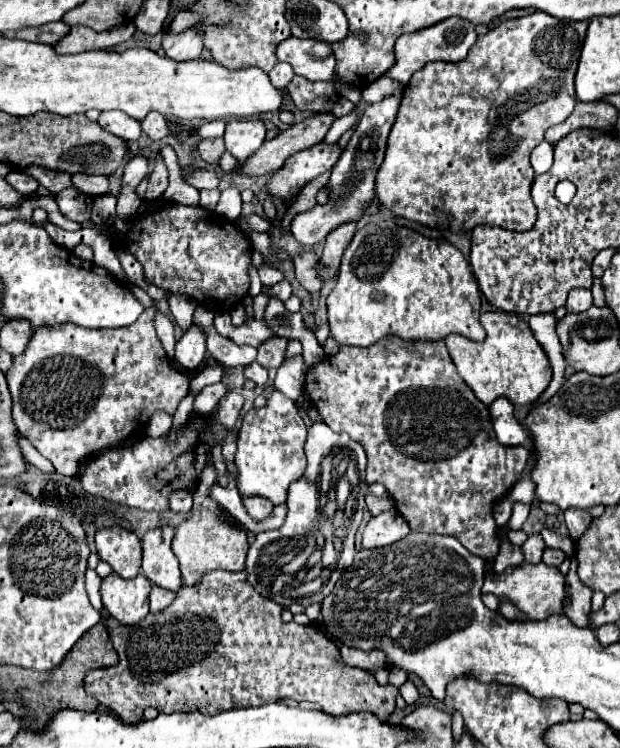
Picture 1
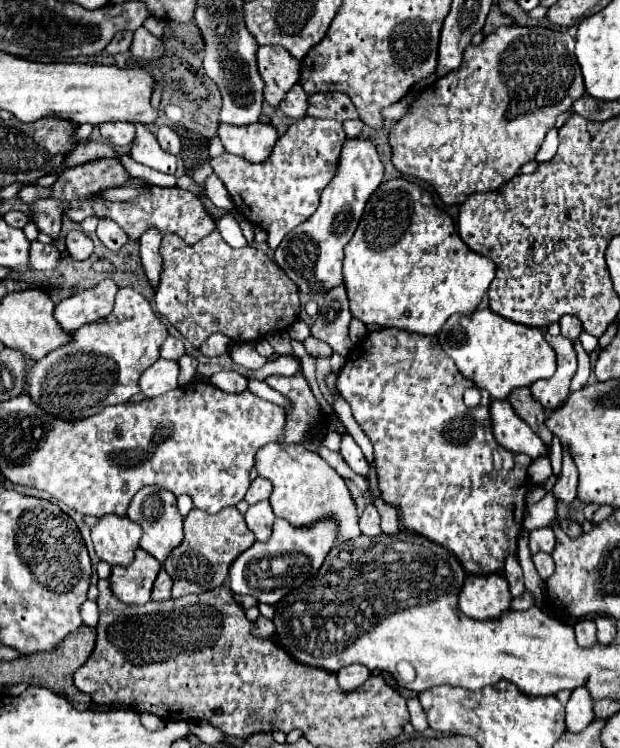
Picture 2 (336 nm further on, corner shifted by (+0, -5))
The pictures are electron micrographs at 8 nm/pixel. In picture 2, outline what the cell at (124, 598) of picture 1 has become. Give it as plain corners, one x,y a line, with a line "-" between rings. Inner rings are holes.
137,549
135,559
127,567
111,569
111,591
113,595
127,605
143,605
151,599
151,589
157,573
161,571
161,563
155,561
147,551

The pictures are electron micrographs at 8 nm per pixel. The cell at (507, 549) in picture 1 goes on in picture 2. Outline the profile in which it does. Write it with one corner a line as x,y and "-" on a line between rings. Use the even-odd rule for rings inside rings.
509,555
505,561
505,577
509,583
511,595
519,597
525,591
525,585
523,585
523,571
521,571
521,565
515,555

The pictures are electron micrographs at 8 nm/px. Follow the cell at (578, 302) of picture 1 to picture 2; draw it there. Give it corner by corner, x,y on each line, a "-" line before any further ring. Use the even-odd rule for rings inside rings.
563,315
559,325
561,325
561,335
567,337
569,341
575,341
579,337
579,333
583,331
581,321
577,317
573,317
573,315

